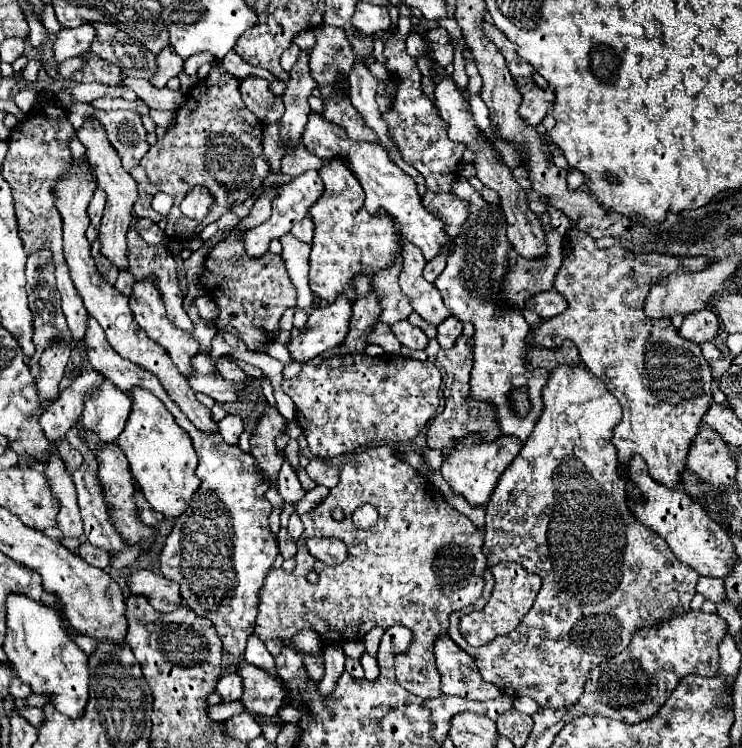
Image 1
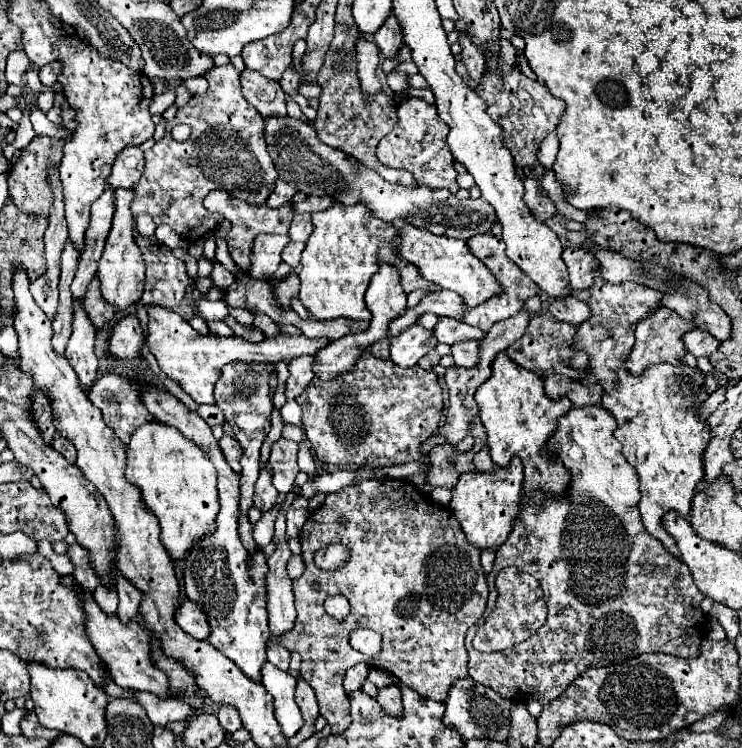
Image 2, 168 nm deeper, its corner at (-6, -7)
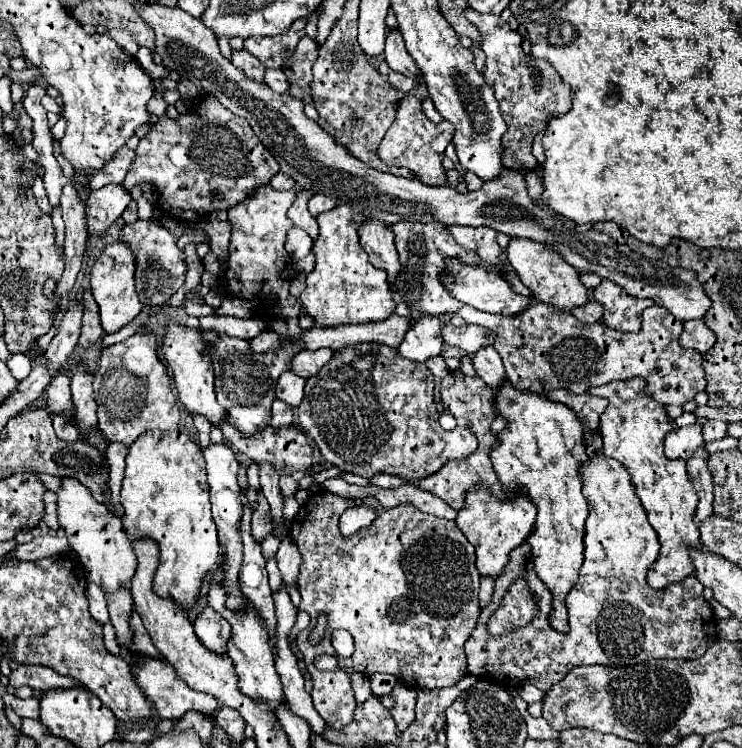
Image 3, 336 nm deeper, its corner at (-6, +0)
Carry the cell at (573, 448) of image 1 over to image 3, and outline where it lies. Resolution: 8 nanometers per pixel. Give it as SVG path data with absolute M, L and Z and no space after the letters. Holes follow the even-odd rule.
M600 431L586 441L586 453L590 453L590 461L582 465L580 477L582 477L582 493L588 501L590 515L586 519L586 535L584 535L584 563L580 567L580 577L572 585L570 593L566 595L566 609L568 609L568 633L558 633L550 625L550 605L552 605L552 593L546 589L542 579L534 573L534 555L528 543L518 545L518 549L512 549L510 561L506 569L502 571L502 577L496 581L494 595L490 603L482 609L478 623L474 627L474 633L466 641L466 659L468 659L468 673L486 679L498 687L508 689L520 689L526 683L548 691L554 683L562 681L562 677L576 665L634 665L648 659L698 659L706 653L706 649L716 641L716 623L712 617L712 609L708 601L702 597L702 583L690 575L682 583L670 583L666 589L652 589L646 581L646 573L650 571L650 565L654 565L660 545L654 529L646 521L646 511L642 509L642 503L638 501L638 495L634 493L634 485L630 485L630 473L626 473L626 467L620 461L612 461L610 457L602 455L602 437ZM514 577L528 577L530 589L538 595L540 613L538 617L528 625L520 627L510 635L504 637L492 637L486 631L486 623L490 615L500 605L508 585Z

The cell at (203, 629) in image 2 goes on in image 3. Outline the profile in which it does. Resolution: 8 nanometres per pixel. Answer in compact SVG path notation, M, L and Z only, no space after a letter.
M204 607L194 619L194 633L202 641L202 645L214 653L226 653L226 641L230 639L228 621L214 611L212 607Z

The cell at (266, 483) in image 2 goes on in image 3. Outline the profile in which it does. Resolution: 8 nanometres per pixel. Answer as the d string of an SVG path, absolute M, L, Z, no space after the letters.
M262 489L256 491L256 511L252 515L252 535L256 541L262 541L262 537L266 537L272 531L272 517L270 517L270 505L266 501L266 497L262 497Z

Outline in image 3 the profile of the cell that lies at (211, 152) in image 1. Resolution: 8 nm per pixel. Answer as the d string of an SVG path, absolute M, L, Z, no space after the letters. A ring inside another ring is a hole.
M200 95L188 113L178 115L178 119L170 119L166 115L160 117L154 129L144 139L140 139L134 165L122 185L126 191L132 191L138 183L146 181L154 185L154 189L158 191L158 205L164 211L164 215L182 221L198 221L216 209L228 209L240 203L242 199L246 199L248 191L270 183L278 169L280 167L276 159L260 143L260 139L254 135L246 119L230 113L214 95ZM214 191L220 193L218 201L212 199Z

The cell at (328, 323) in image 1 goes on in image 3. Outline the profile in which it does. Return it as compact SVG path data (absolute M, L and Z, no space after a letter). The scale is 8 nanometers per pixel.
M288 369L280 375L280 381L276 385L276 397L286 401L290 407L298 407L300 401L304 399L304 385L306 385L306 379L296 377L296 373Z

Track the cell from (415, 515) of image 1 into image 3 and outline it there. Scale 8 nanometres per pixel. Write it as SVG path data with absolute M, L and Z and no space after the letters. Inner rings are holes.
M318 491L310 495L310 499L300 507L298 515L290 525L290 539L298 545L302 553L302 565L298 575L298 591L302 601L298 605L300 611L310 615L310 627L300 631L298 649L304 655L306 669L312 675L312 701L320 717L326 721L330 729L344 729L352 717L356 699L350 687L350 679L344 667L356 667L360 673L370 677L370 673L384 671L398 677L400 683L412 689L442 689L456 685L466 671L464 657L464 641L474 631L476 619L480 615L478 591L480 577L474 561L474 545L464 537L464 533L456 527L454 521L440 519L428 513L422 513L412 503L402 503L394 509L384 509L378 501L368 503L366 499L346 499L330 491ZM356 505L368 505L376 511L376 519L372 525L356 531L350 537L344 537L338 527L338 519L342 511ZM320 613L328 615L328 629L320 645L310 645L308 635L316 625L316 617ZM346 629L354 637L354 655L344 659L338 657L332 647L332 631ZM318 655L334 655L338 659L340 669L336 671L320 671L314 667L314 657Z

